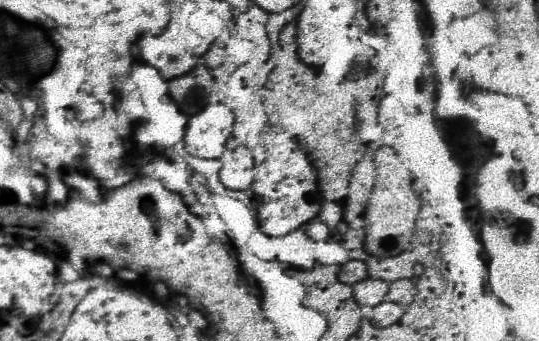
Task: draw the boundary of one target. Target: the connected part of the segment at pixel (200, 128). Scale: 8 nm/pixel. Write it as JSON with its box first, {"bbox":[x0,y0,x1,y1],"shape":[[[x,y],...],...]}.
{"bbox":[185,104,233,158],"shape":[[[209,104],[199,114],[193,114],[187,132],[185,148],[199,158],[221,158],[227,138],[233,128],[233,112],[225,104]]]}

